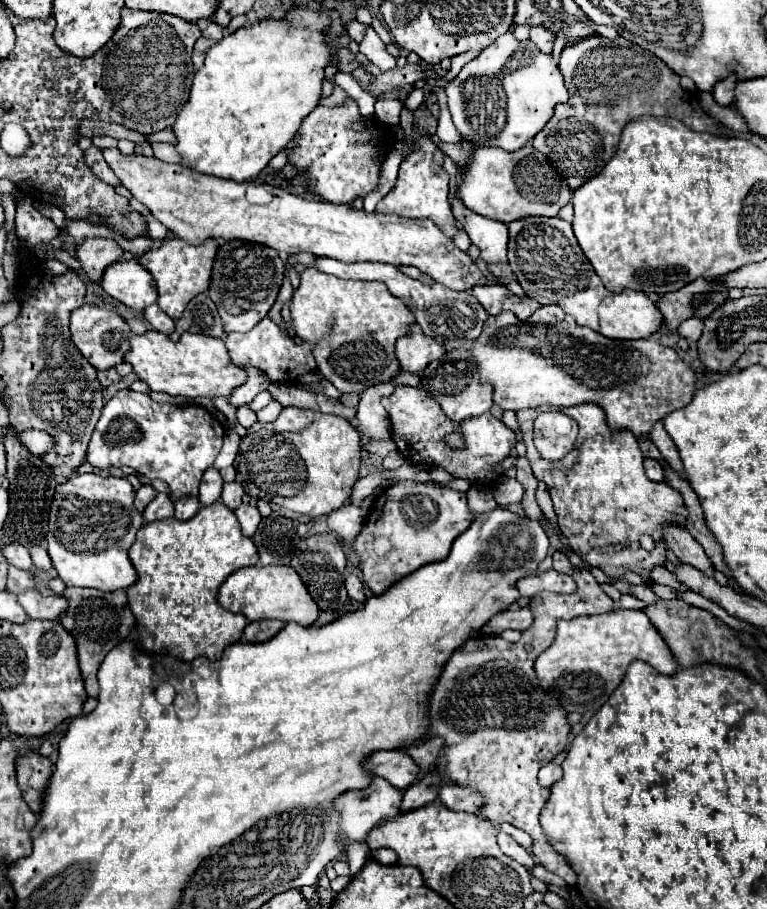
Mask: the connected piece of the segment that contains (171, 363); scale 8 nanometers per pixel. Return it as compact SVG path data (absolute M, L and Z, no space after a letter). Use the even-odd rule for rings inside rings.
M149 331L147 335L133 335L131 349L125 355L125 363L133 365L133 371L141 381L145 381L153 391L163 391L169 395L183 397L229 397L233 389L247 381L247 371L237 367L229 359L229 351L223 339L183 333L175 343L159 331Z

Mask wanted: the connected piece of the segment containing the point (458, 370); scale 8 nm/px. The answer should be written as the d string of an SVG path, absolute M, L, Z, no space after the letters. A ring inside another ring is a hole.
M469 345L447 351L443 359L429 363L427 369L421 373L421 387L429 391L439 401L445 415L457 423L467 417L481 415L493 405L493 387L491 383L483 383L479 379L479 369L475 367L475 359L471 359Z

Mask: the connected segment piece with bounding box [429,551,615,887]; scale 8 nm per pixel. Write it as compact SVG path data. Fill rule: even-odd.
M553 553L553 569L571 575L577 583L577 591L573 595L535 595L529 605L535 621L523 631L519 643L509 643L501 637L475 637L457 649L431 695L429 733L445 739L445 757L439 759L437 771L461 787L479 789L485 797L485 807L479 815L495 825L511 823L529 833L533 839L531 853L537 861L573 887L575 871L571 871L567 861L547 843L541 831L539 813L549 799L549 789L537 783L537 771L567 747L571 725L563 707L539 687L533 663L555 641L559 619L609 613L615 605L589 571L573 571L563 553Z

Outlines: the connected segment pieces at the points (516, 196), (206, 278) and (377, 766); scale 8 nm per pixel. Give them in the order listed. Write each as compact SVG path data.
M531 143L515 153L507 153L499 147L477 149L463 183L459 185L459 197L467 207L471 207L471 211L503 223L523 217L557 217L559 209L569 203L571 195L567 181L557 175L545 155L535 151Z
M169 239L163 241L161 247L147 251L145 255L141 255L139 263L155 277L157 281L157 291L159 291L159 299L157 305L171 317L171 319L179 319L181 313L185 311L187 303L207 291L209 281L211 281L211 267L215 261L215 251L219 249L219 241L217 239L207 239L203 245L189 245L183 239Z
M377 751L367 759L365 767L397 789L407 789L419 775L419 767L405 751Z

